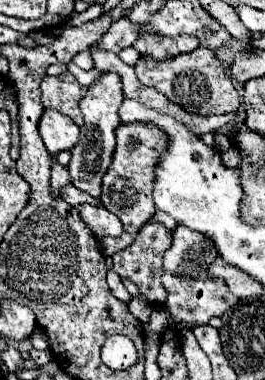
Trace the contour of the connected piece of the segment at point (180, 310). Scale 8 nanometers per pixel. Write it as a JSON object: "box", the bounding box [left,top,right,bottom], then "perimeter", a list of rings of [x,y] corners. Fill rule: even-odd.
{"box":[161,224,239,328],"perimeter":[[[181,224],[175,228],[173,246],[165,254],[165,272],[161,280],[167,290],[165,306],[171,318],[177,320],[181,328],[193,328],[199,324],[207,324],[213,316],[223,316],[231,306],[235,306],[235,302],[239,302],[239,298],[229,292],[227,284],[221,278],[205,276],[209,264],[215,258],[217,258],[217,250],[209,238]],[[189,274],[197,274],[197,276],[189,276]]]}

